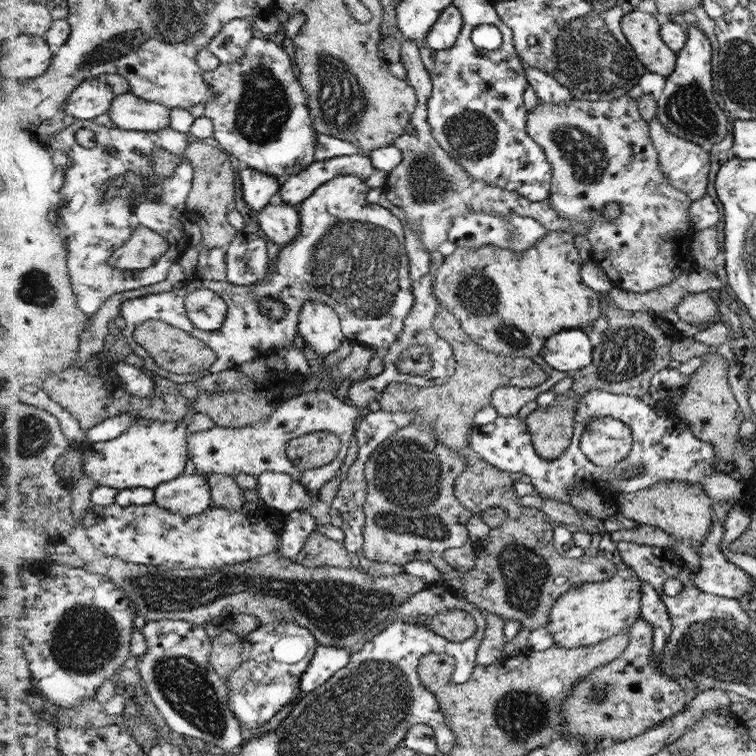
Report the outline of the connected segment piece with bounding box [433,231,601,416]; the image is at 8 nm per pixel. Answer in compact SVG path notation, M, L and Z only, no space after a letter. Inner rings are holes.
M547 231L541 240L524 252L500 249L496 245L474 247L457 247L453 254L444 257L437 268L434 268L436 283L433 294L440 305L444 305L460 324L462 332L471 338L480 348L502 356L528 358L539 364L546 372L546 380L537 387L499 386L492 392L491 405L502 416L514 416L528 402L536 400L542 392L550 391L560 380L572 374L554 370L543 359L543 347L548 339L558 332L569 329L581 329L588 322L596 322L601 316L598 310L599 296L582 284L580 278L580 254L574 246L572 233Z

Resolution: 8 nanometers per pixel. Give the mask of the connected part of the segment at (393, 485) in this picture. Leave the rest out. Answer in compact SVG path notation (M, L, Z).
M412 422L393 432L374 449L367 461L364 472L367 497L363 506L365 527L362 554L364 558L374 563L390 562L404 566L414 560L428 560L441 572L447 582L460 577L461 571L457 571L443 559L443 552L449 548L458 548L469 541L466 524L473 515L479 515L491 529L500 526L507 519L502 507L489 508L480 514L472 514L455 496L455 480L463 475L468 460L462 453L441 443L427 424Z

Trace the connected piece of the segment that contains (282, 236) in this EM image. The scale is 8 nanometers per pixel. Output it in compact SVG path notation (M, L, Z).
M284 202L276 206L268 204L257 213L260 229L280 247L290 245L298 236L300 232L299 218L298 209Z

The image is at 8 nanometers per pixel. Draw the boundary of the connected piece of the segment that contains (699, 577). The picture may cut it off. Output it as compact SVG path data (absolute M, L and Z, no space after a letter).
M713 512L714 518L712 521L711 529L707 532L705 543L699 548L699 557L700 557L700 564L701 568L698 571L693 571L693 581L694 584L699 588L702 589L702 592L707 592L708 594L715 594L718 596L724 596L726 598L748 598L748 596L753 596L755 585L754 585L754 579L746 572L744 569L738 567L736 564L729 561L719 549L718 542L721 541L721 538L723 538L723 534L725 533L725 530L723 529L722 524L720 523L720 520L718 520L715 517L715 514Z

